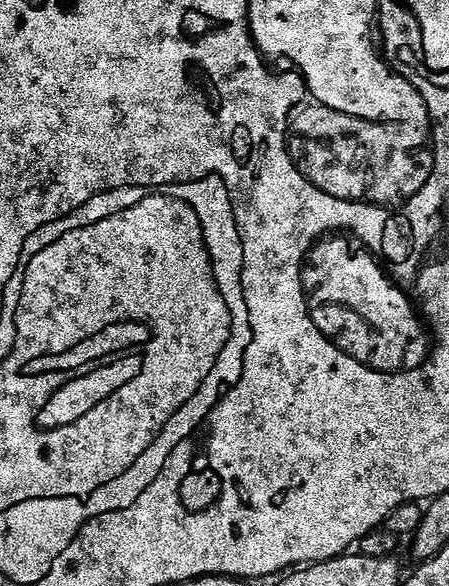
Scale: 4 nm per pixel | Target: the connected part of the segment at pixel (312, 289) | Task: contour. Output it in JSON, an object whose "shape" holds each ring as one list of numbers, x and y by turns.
{"shape":[[333,231,322,236,302,260,303,297,313,326,327,343,344,358,354,359,374,372,408,372,417,370,427,361,433,347,428,329,410,296,387,275,384,265,366,248,360,246,355,236,347,231]]}

